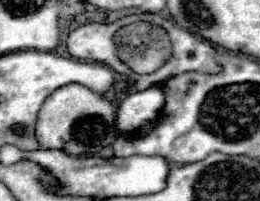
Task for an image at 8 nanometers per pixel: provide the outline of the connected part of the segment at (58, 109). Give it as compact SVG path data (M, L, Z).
M82 84L62 86L44 100L38 112L36 140L40 142L40 148L64 150L72 156L98 154L116 140L116 110L110 100Z

